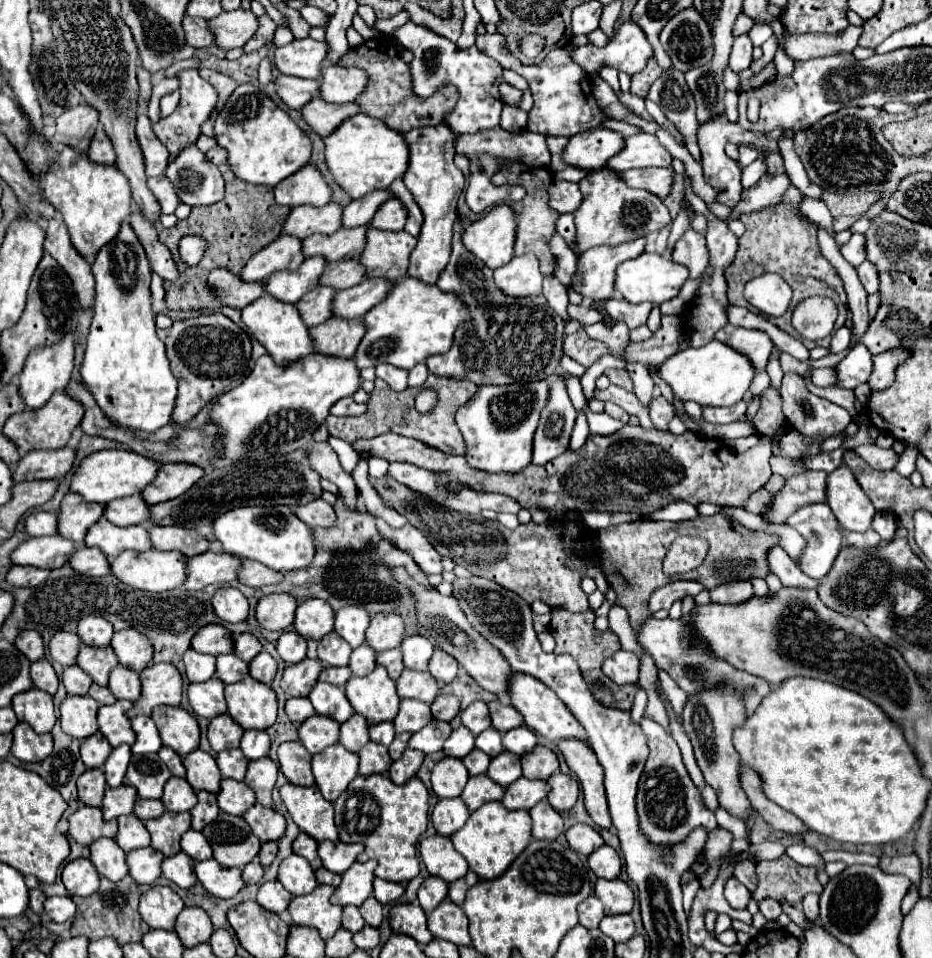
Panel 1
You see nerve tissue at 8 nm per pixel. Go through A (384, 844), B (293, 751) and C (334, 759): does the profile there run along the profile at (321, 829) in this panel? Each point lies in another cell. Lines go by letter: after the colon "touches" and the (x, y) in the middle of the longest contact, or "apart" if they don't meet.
A: touches (334, 821)
B: touches (300, 785)
C: touches (322, 795)

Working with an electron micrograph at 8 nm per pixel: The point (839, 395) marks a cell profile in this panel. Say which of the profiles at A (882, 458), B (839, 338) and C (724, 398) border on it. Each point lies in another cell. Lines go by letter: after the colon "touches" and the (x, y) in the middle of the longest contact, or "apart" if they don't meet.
A: apart
B: apart
C: apart

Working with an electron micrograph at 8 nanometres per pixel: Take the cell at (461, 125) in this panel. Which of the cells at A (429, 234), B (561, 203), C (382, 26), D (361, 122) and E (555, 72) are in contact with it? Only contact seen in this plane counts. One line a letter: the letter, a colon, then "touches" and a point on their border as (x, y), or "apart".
A: touches (451, 127)
B: apart
C: touches (399, 27)
D: apart
E: touches (489, 55)

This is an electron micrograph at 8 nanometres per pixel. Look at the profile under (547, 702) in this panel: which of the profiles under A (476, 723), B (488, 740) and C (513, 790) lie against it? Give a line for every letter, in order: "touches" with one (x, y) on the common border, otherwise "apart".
A: apart
B: apart
C: apart

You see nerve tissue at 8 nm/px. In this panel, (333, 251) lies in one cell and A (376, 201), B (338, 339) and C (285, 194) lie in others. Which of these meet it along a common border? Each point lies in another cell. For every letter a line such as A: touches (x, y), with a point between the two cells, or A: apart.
A: touches (355, 226)
B: apart
C: apart

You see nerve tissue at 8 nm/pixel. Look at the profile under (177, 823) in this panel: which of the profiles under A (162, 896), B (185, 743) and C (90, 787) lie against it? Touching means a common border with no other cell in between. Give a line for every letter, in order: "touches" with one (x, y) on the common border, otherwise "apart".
A: apart
B: apart
C: apart

